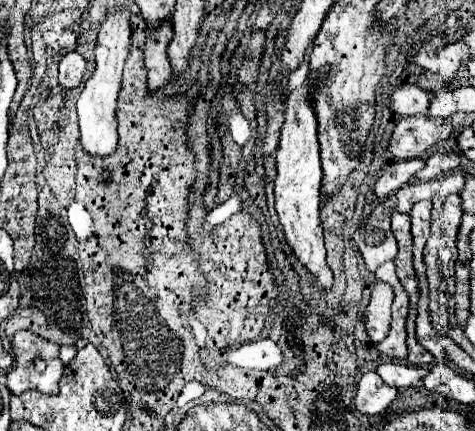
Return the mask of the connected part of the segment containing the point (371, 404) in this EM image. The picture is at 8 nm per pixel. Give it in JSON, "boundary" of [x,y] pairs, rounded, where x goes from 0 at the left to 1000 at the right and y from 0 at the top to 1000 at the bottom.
{"boundary":[[[781,861],[760,875],[743,935],[747,949],[764,963],[794,963],[806,949],[815,949],[832,921],[836,921],[836,903],[811,893],[806,879],[789,861]]]}

